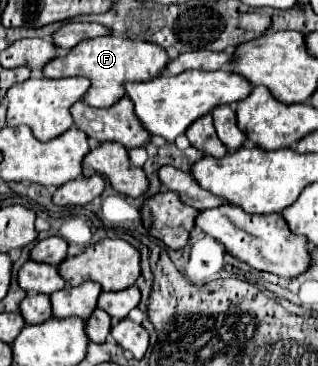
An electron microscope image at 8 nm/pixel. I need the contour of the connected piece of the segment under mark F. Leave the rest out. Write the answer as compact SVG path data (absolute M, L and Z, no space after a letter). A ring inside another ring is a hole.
M106 35L98 39L86 39L76 45L66 57L58 57L44 67L44 75L50 79L82 75L92 81L90 91L84 95L84 101L92 107L110 107L126 95L124 83L140 83L160 77L170 61L168 53L154 43L142 43L132 39L122 39L118 35Z

